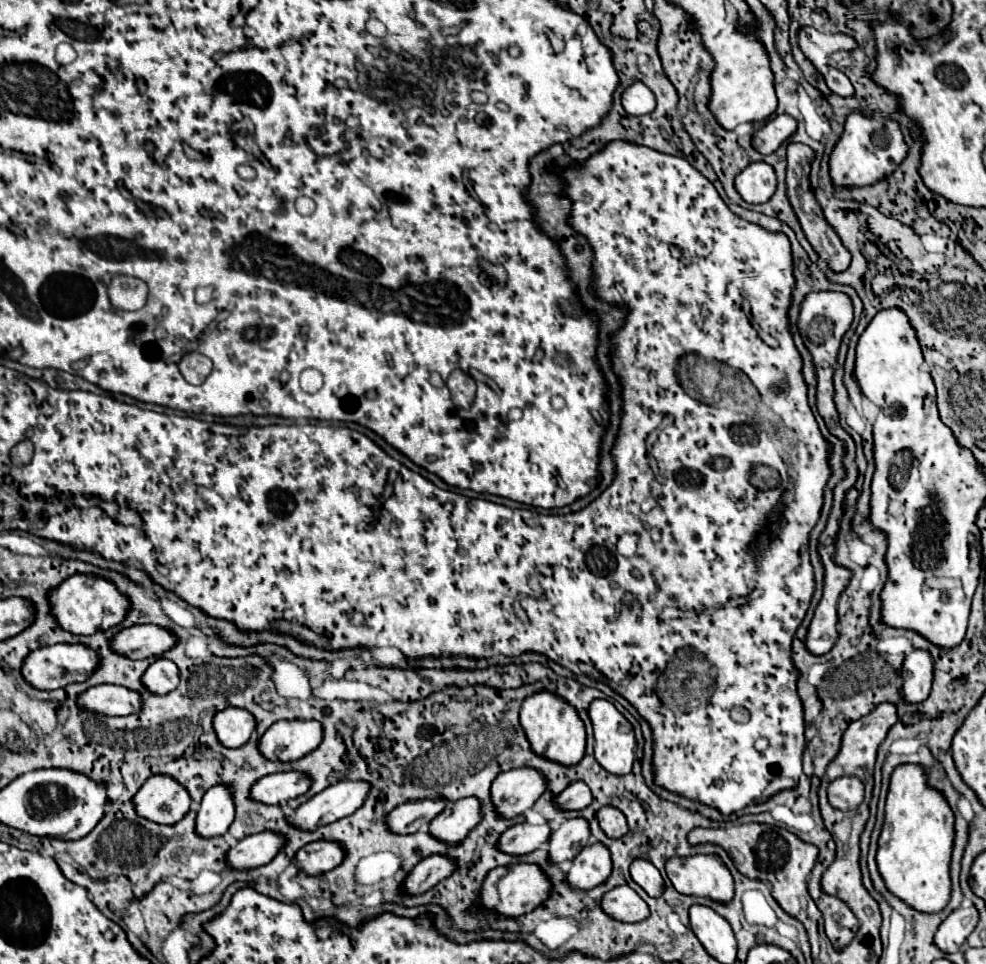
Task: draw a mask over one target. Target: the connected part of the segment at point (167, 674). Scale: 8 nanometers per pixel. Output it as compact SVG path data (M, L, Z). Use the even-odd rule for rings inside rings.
M159 658L157 662L153 662L145 674L141 676L141 684L153 692L153 694L169 694L171 690L177 688L179 684L179 672L177 672L177 666L171 662L171 660L165 660L165 658Z

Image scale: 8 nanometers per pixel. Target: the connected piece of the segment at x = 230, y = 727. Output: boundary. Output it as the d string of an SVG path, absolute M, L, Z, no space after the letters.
M225 708L213 718L213 730L225 748L239 748L249 742L255 730L255 718L241 708Z

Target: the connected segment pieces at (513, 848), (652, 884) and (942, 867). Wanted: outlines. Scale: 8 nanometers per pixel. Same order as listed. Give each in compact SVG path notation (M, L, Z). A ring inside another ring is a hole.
M523 822L523 824L515 824L503 832L501 840L497 840L497 848L501 848L501 852L511 854L511 856L523 856L523 854L529 854L529 852L541 848L547 840L549 840L547 824L529 826L527 822Z
M637 858L637 860L633 860L629 872L631 872L633 882L639 884L649 896L657 898L657 896L663 894L663 878L651 862L647 862L643 858Z
M901 764L893 770L875 860L887 890L917 912L935 914L949 902L953 822L953 810L937 790L927 786L927 774L921 766Z

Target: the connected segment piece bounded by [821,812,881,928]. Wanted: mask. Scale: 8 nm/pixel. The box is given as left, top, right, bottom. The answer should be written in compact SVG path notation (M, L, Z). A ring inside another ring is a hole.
M849 812L849 816L853 818L851 822L851 832L849 832L849 840L841 842L837 840L837 854L835 854L835 862L827 868L827 872L823 874L821 880L821 890L829 892L837 898L841 898L851 912L857 916L861 928L879 928L881 926L881 914L879 914L879 906L877 902L867 894L867 890L863 888L861 882L861 870L859 870L859 834L863 832L865 826L865 818L859 812Z

